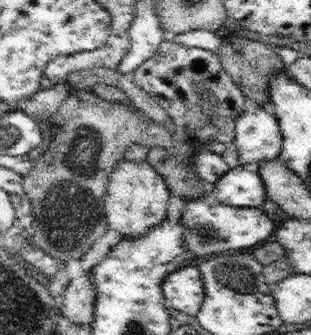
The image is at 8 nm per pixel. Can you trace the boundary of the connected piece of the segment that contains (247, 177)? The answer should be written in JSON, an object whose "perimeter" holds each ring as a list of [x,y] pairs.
{"perimeter":[[[236,167],[227,171],[216,183],[211,200],[222,206],[262,207],[267,192],[258,173]]]}

